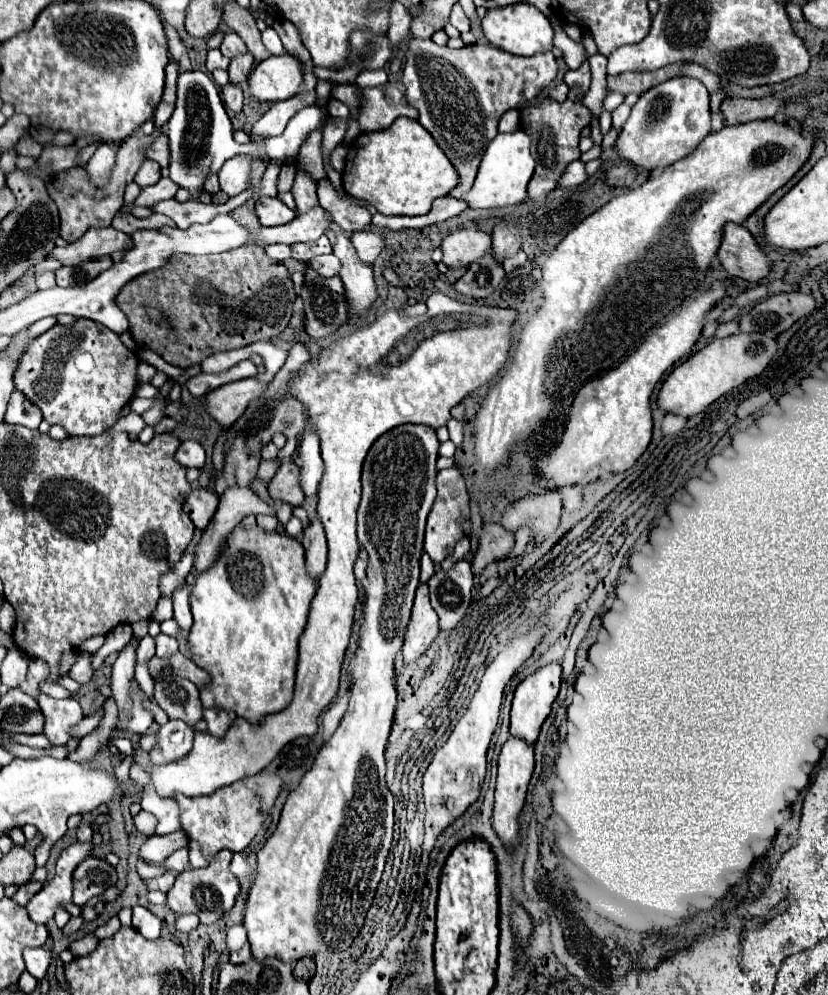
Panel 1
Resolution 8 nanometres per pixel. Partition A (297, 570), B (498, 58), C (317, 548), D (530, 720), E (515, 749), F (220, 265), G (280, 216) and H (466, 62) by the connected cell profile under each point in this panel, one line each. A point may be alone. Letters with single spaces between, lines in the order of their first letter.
A
B H
C
D
E
F
G

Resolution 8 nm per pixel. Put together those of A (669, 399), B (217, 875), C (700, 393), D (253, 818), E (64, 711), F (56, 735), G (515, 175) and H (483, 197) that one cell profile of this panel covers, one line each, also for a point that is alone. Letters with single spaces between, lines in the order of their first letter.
A C
B
D
E F
G H

